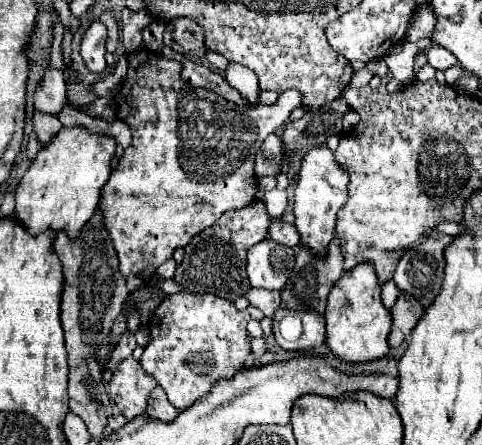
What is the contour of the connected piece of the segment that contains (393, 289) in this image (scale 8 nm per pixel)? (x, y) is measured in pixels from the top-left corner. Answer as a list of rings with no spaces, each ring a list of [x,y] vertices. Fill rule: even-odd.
[[[391,279],[391,281],[383,283],[383,291],[381,291],[381,299],[383,299],[383,303],[385,303],[385,307],[387,307],[387,309],[391,309],[391,307],[393,307],[393,303],[397,301],[397,297],[399,297],[399,289],[397,289],[395,281]]]

